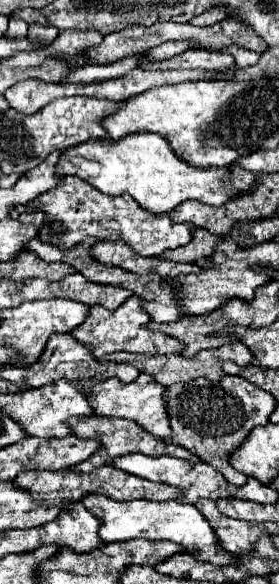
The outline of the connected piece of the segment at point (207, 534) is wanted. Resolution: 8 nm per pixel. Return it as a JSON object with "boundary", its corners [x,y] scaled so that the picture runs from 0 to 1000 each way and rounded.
{"boundary":[[[319,848],[305,854],[305,868],[348,882],[362,896],[362,923],[376,930],[419,930],[419,926],[462,926],[462,923],[534,923],[534,926],[620,926],[663,937],[692,954],[763,964],[763,967],[857,967],[857,954],[814,947],[792,940],[778,913],[749,899],[749,892],[706,875],[699,865],[656,861],[656,858],[412,858],[376,848]]]}

